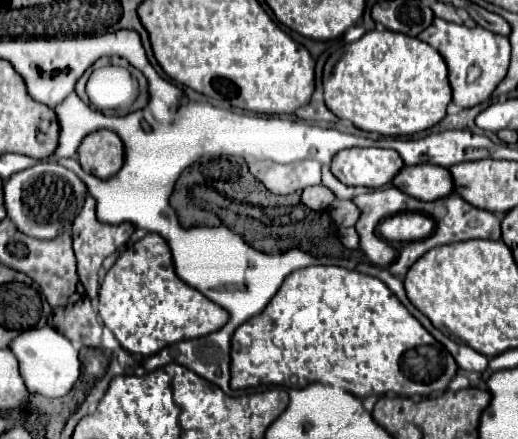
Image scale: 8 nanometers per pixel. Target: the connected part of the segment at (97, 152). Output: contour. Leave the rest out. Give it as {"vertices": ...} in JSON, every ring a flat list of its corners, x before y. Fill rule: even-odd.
{"vertices":[[112,130,92,132,82,140,78,160,88,174,102,180,112,178,124,166,124,144]]}

